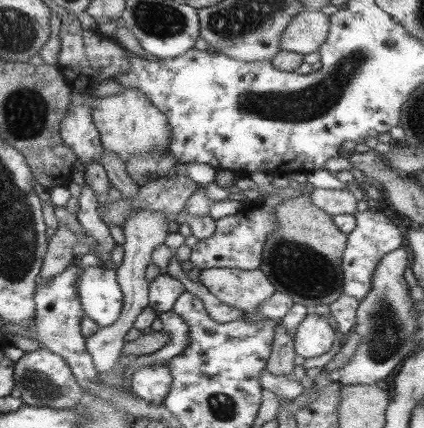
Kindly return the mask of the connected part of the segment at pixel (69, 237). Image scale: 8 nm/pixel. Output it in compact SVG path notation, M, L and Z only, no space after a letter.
M58 223L58 228L47 240L47 250L39 269L39 285L73 265L72 246L76 243L78 243L77 235L66 228L66 225Z

